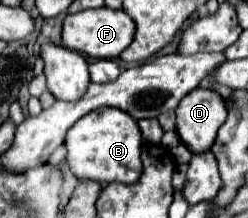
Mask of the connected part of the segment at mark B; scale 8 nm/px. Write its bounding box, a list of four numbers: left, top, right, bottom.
[65,108,141,186]

